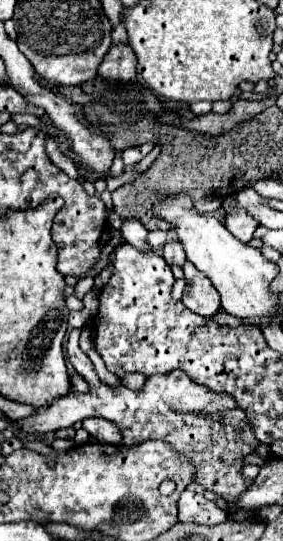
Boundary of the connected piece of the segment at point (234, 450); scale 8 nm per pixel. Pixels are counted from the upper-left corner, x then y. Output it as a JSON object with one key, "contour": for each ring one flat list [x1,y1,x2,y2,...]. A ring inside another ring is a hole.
{"contour":[[73,329,69,333,67,355,75,371,83,375,85,381,91,385,91,391,71,391,68,395,55,399,53,405,39,407,33,417,19,421,23,431,47,433,61,427,73,427,73,423,89,417,103,417,117,425,123,437,123,445,127,447,135,447,147,439,161,439,165,443,171,443,181,457,189,459,195,465,195,483,217,493,225,501,235,501,251,483,241,477,241,457,253,453,259,445,239,405,229,395,209,391,207,387,191,381,183,371,153,375,147,379,141,391,131,391,123,385,119,389,111,389,99,381,93,371,93,363,81,351,81,331,83,329]]}

